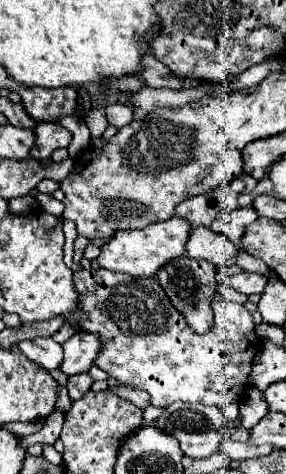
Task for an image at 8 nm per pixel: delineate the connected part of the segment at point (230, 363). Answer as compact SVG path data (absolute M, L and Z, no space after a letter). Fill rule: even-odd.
M80 268L74 272L74 286L78 292L78 314L64 314L64 322L78 326L80 332L98 334L102 348L94 364L108 376L148 392L152 406L164 408L166 404L182 400L222 408L224 402L238 402L244 394L260 340L254 332L252 314L242 304L230 302L222 294L216 294L212 300L214 326L206 334L196 334L188 328L184 316L172 306L156 278L134 278L130 274L118 274L104 268Z

